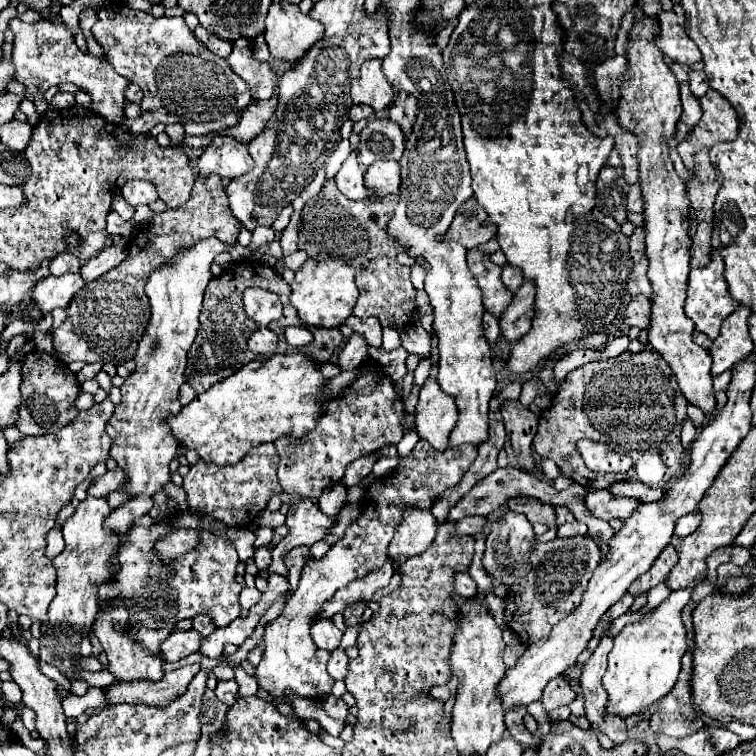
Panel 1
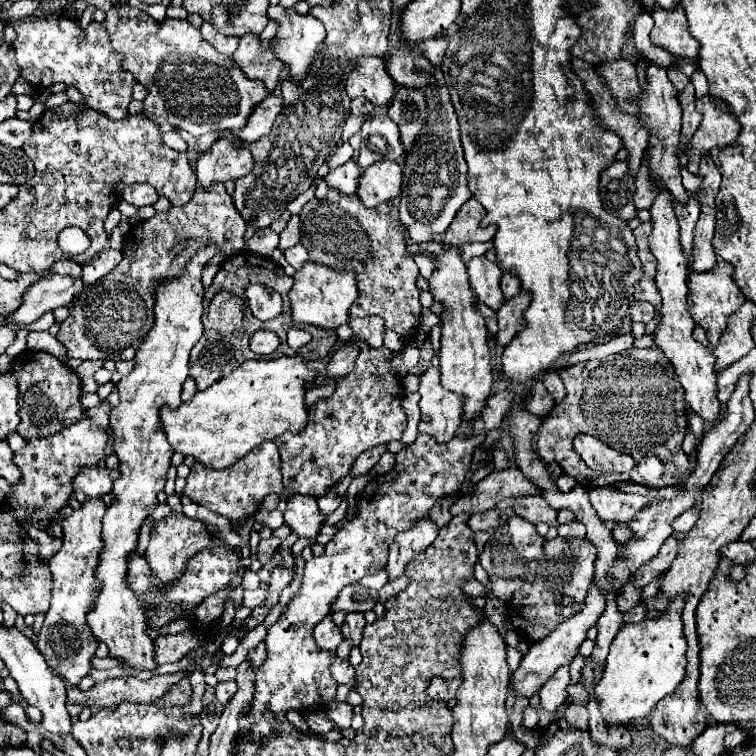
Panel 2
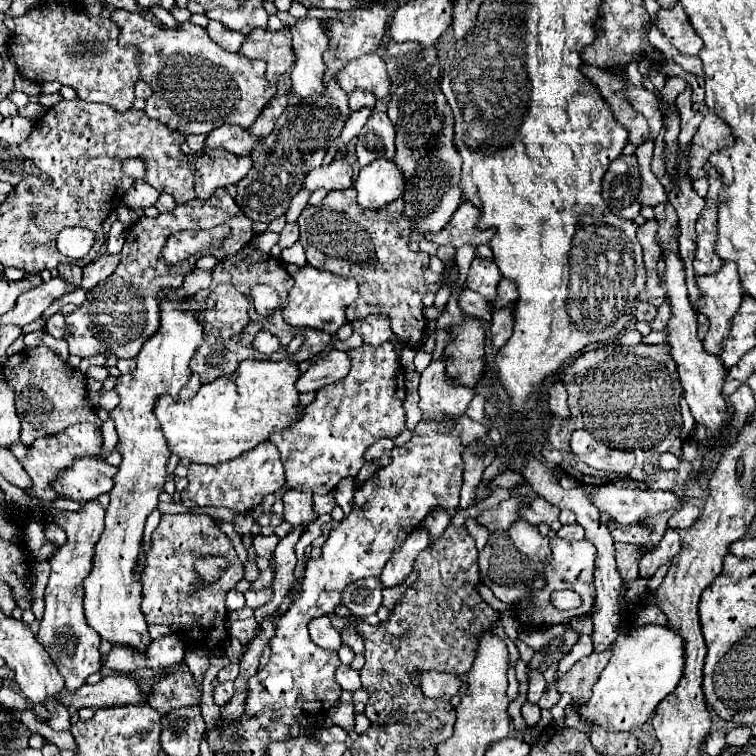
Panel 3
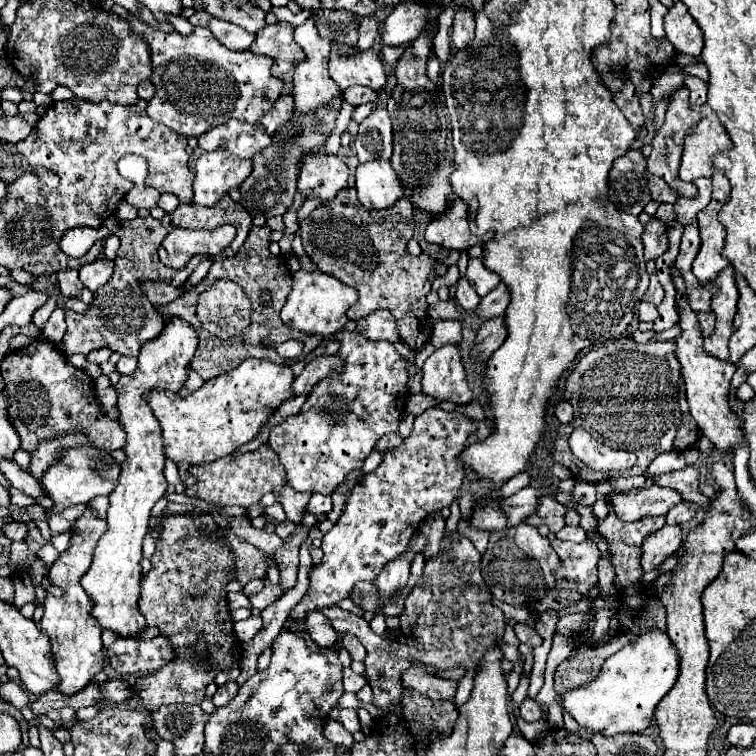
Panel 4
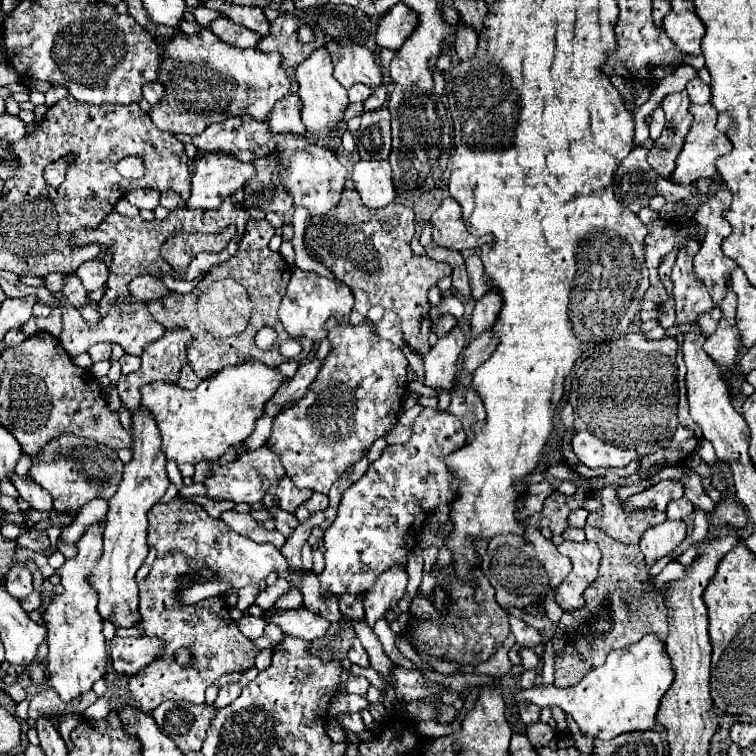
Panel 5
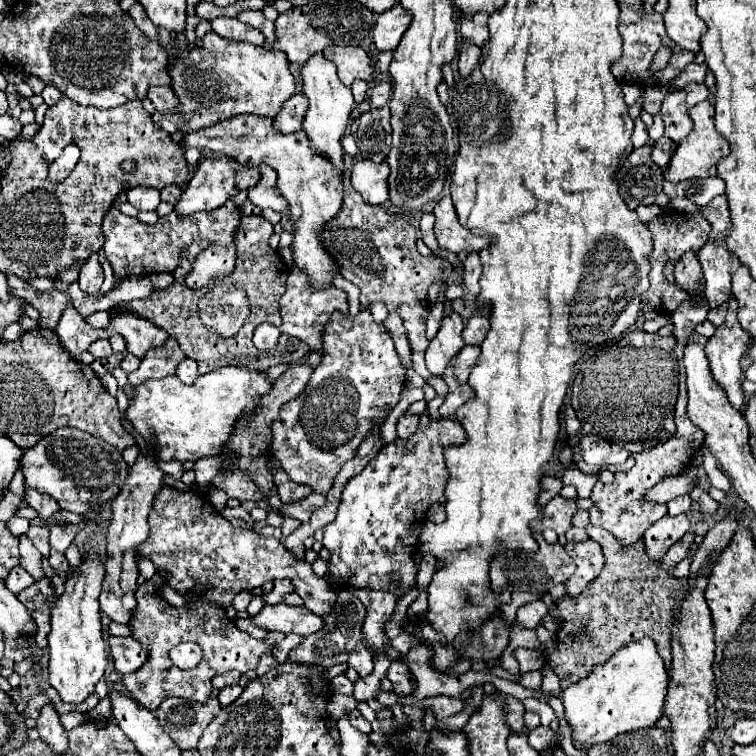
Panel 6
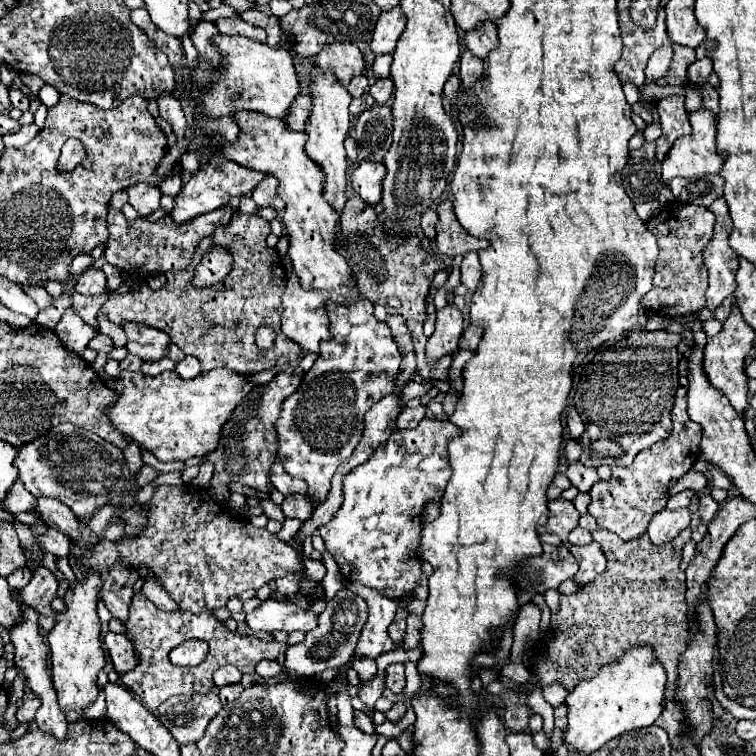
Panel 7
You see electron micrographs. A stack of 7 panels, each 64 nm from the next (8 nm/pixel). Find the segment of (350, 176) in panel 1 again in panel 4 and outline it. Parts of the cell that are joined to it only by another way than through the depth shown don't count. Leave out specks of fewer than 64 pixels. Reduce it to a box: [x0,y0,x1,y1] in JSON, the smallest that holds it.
[298,156,348,202]

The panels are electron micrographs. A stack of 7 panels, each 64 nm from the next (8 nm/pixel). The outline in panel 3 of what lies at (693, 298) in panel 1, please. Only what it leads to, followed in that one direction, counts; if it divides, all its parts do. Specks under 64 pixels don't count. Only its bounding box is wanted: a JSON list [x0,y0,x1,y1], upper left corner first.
[694,262,744,354]

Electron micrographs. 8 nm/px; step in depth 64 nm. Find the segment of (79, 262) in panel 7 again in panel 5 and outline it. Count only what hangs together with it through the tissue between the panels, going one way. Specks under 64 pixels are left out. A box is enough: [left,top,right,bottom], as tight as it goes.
[44,273,68,294]

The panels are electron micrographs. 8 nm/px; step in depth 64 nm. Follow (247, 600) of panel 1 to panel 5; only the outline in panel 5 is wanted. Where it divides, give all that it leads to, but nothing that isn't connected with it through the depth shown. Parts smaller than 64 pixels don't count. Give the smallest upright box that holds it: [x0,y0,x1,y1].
[254,580,292,610]

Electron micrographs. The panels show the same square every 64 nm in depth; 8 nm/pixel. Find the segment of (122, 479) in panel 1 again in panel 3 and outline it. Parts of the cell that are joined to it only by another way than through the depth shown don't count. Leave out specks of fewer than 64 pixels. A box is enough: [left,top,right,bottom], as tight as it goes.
[54,458,118,502]

